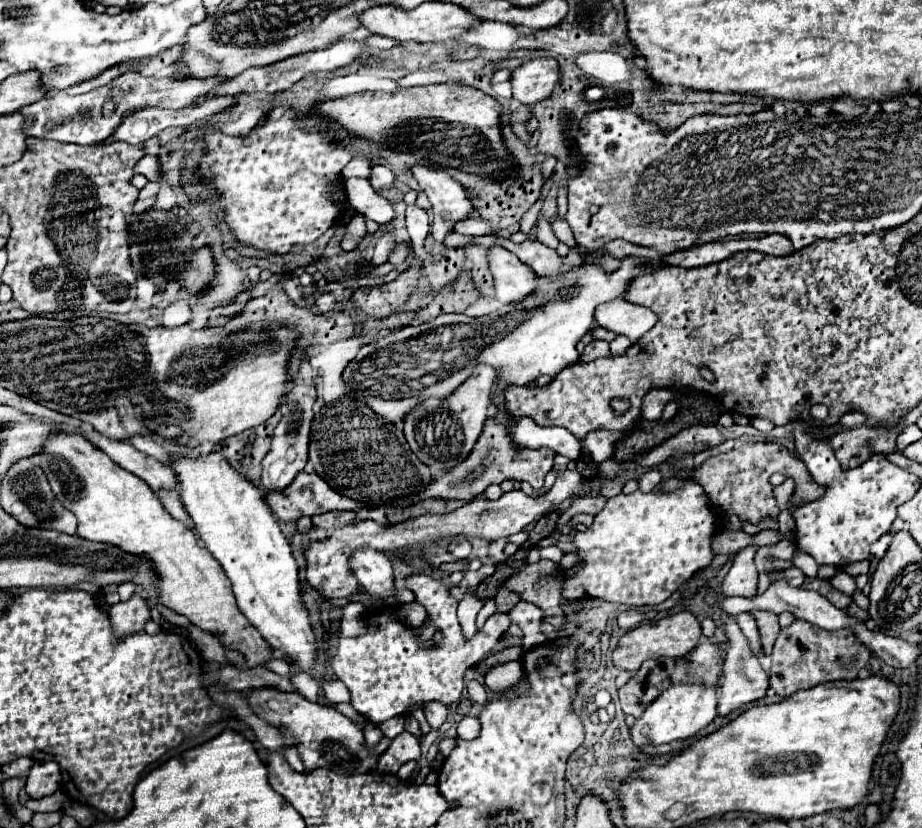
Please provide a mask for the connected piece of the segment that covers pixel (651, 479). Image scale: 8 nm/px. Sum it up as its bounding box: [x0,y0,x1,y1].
[638,469,662,493]

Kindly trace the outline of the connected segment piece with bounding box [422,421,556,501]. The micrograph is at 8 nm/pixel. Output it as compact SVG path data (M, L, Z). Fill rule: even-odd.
M486 421L484 431L480 435L480 439L476 441L472 453L452 471L448 471L446 475L442 475L440 479L436 479L430 487L426 487L426 491L422 493L422 497L442 497L442 499L462 499L462 501L470 501L474 497L478 497L480 493L484 493L484 489L492 483L502 483L504 479L516 479L516 481L528 481L534 489L540 489L544 485L544 477L546 473L552 469L552 459L554 459L554 451L550 449L524 449L522 453L516 453L516 445L512 443L512 439L508 437L506 429L500 427L494 421Z

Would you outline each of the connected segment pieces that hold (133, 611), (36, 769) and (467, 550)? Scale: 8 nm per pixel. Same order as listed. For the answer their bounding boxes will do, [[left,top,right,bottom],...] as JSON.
[[110,595,150,639],[26,761,60,799],[448,539,472,560]]

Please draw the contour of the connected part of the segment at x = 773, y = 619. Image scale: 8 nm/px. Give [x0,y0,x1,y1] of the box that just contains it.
[752,611,780,655]

